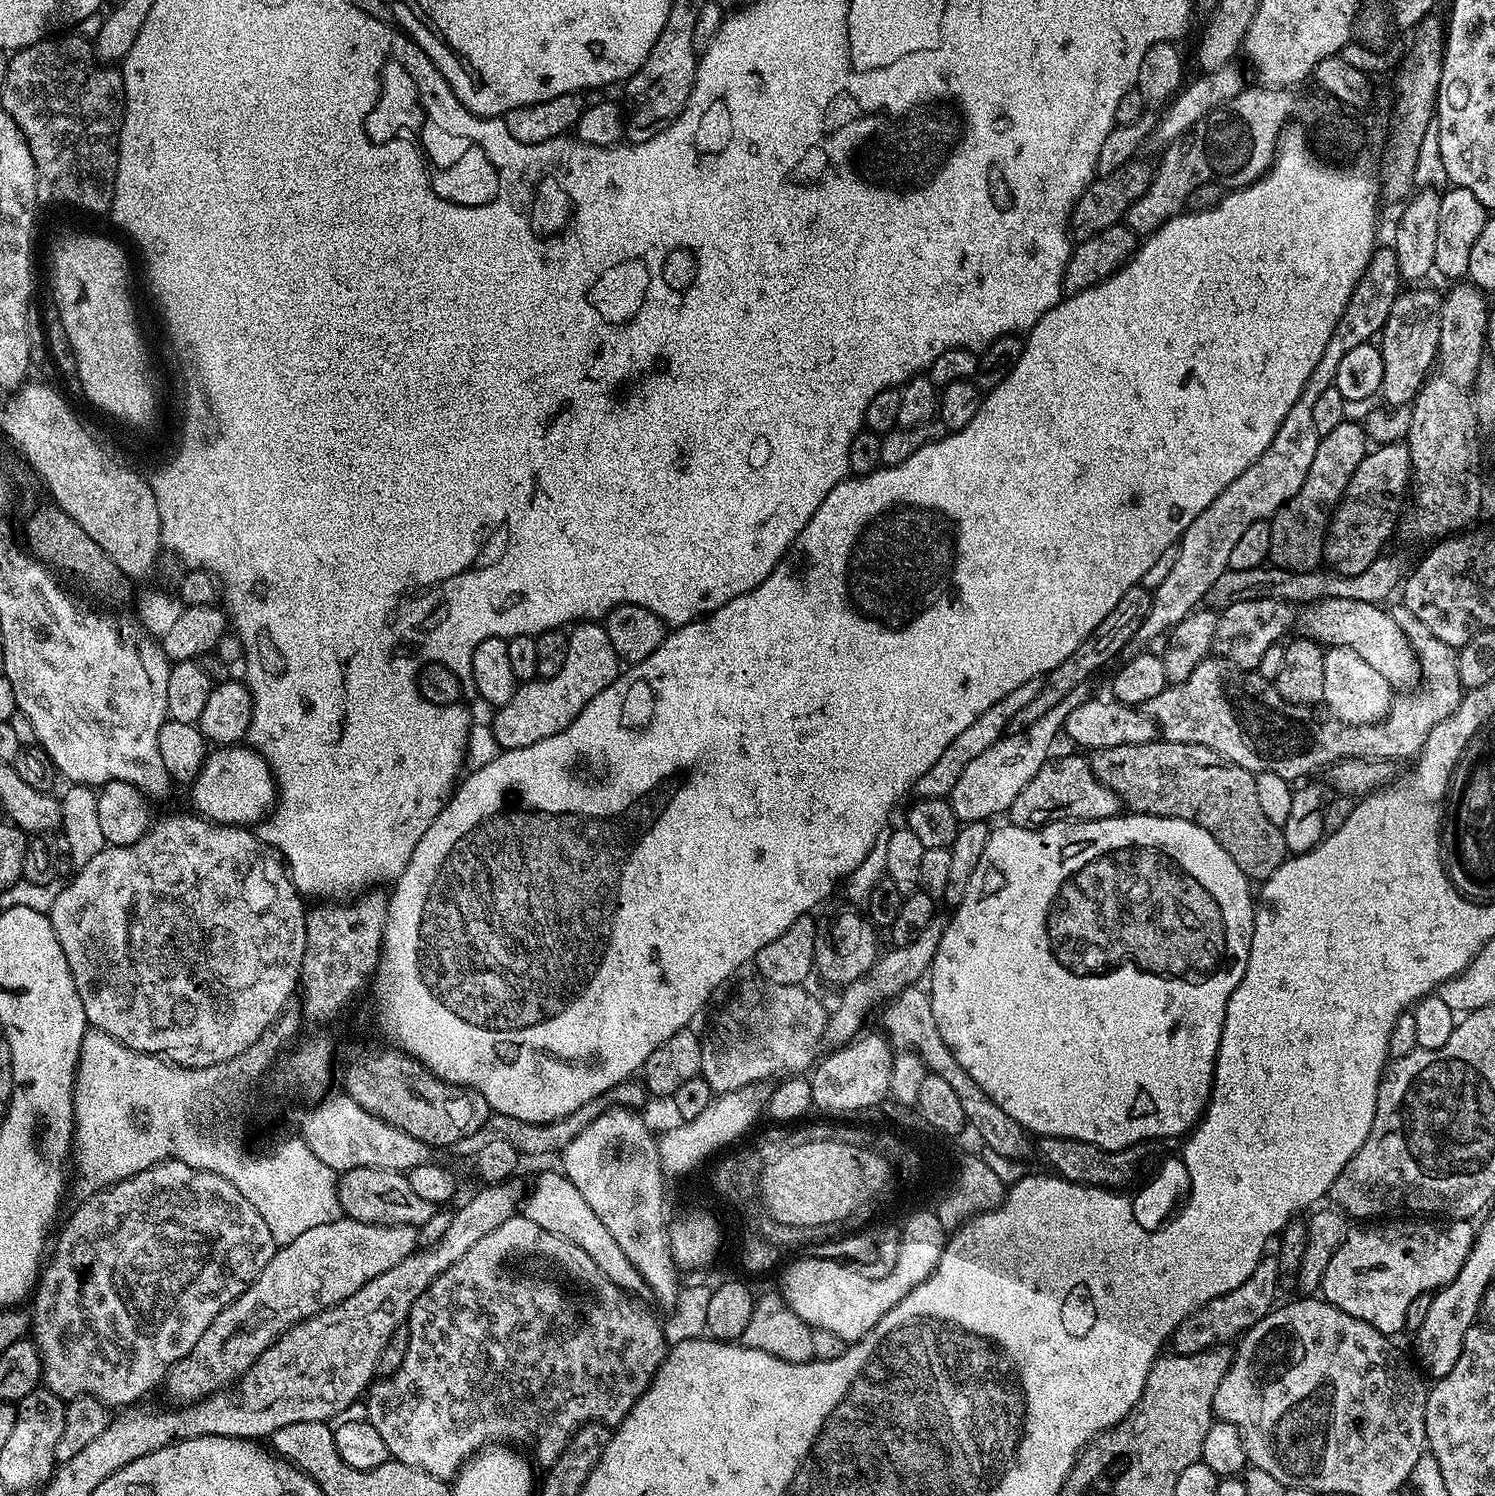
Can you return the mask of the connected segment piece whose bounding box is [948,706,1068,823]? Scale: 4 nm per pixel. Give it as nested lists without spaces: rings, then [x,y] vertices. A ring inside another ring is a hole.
[[[1056,706],[1038,721],[1020,732],[1007,733],[990,746],[985,753],[978,754],[963,767],[961,777],[954,784],[954,790],[948,797],[949,804],[955,816],[961,823],[976,820],[990,820],[994,814],[1003,815],[1013,804],[1014,799],[1030,782],[1031,778],[1050,758],[1054,740],[1063,731],[1064,722],[1068,716],[1060,716]]]

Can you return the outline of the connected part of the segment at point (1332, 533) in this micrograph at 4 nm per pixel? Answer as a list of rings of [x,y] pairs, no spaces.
[[[1404,442],[1382,444],[1373,447],[1358,462],[1358,470],[1350,478],[1344,491],[1345,497],[1336,505],[1328,522],[1328,537],[1324,539],[1324,560],[1329,569],[1342,576],[1362,574],[1385,551],[1384,543],[1392,536],[1392,531],[1398,528],[1402,513],[1406,508],[1406,497],[1412,483],[1412,458],[1408,453],[1408,445]]]

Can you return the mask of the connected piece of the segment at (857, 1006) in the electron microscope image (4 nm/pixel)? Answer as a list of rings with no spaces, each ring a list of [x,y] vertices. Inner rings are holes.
[[[937,914],[933,920],[926,925],[926,930],[914,942],[910,942],[901,948],[893,947],[892,952],[885,951],[877,959],[876,964],[866,975],[852,981],[843,989],[840,1001],[836,1009],[828,1012],[828,1031],[826,1033],[833,1045],[843,1046],[859,1037],[871,1008],[879,1009],[885,1002],[895,998],[901,989],[915,985],[924,976],[924,971],[931,969],[934,965],[934,954],[938,950],[938,942],[942,942],[944,925],[946,923],[943,915]]]

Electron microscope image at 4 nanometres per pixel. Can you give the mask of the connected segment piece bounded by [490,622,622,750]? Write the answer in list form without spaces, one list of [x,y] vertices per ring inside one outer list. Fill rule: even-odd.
[[[577,623],[568,632],[566,663],[562,670],[558,670],[554,678],[537,678],[521,683],[510,702],[495,709],[496,717],[490,720],[494,738],[501,749],[507,750],[534,746],[534,742],[542,742],[542,738],[550,738],[566,730],[566,726],[570,726],[581,710],[595,696],[602,694],[602,690],[606,690],[606,686],[610,686],[610,682],[614,682],[621,671],[622,662],[616,657],[614,646],[610,646],[603,623]]]

